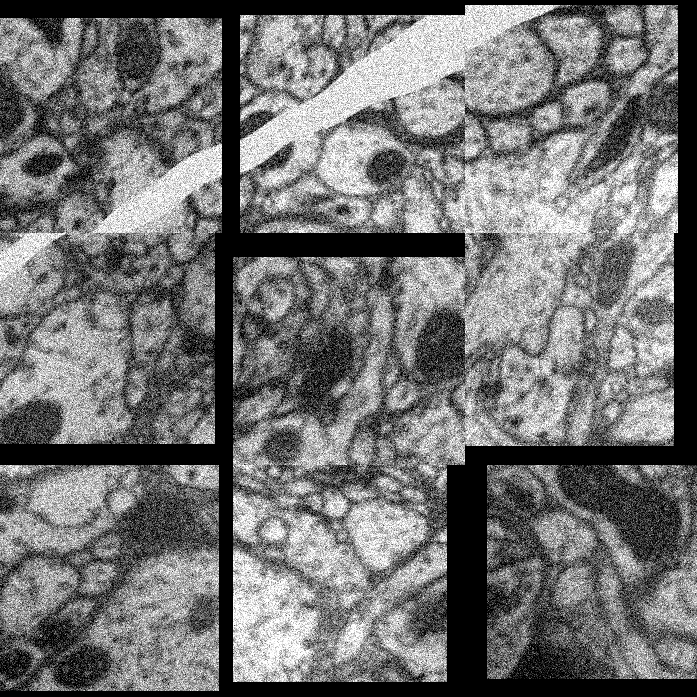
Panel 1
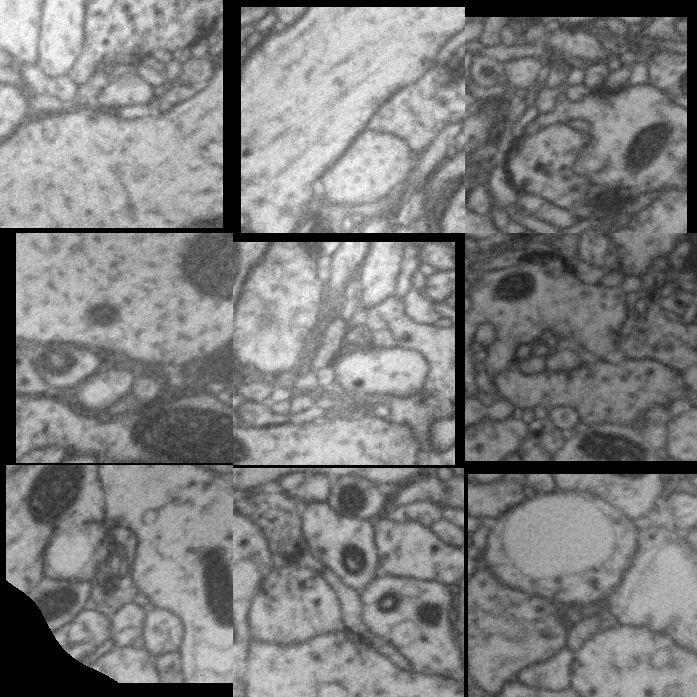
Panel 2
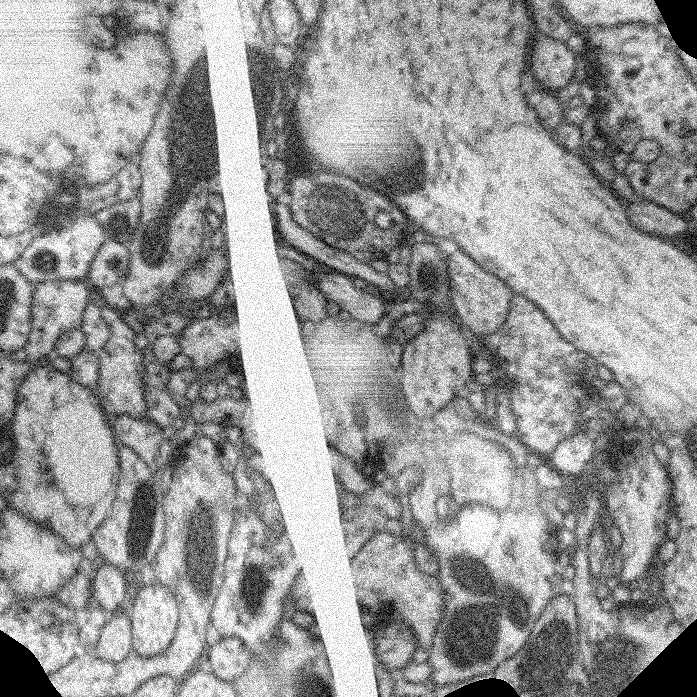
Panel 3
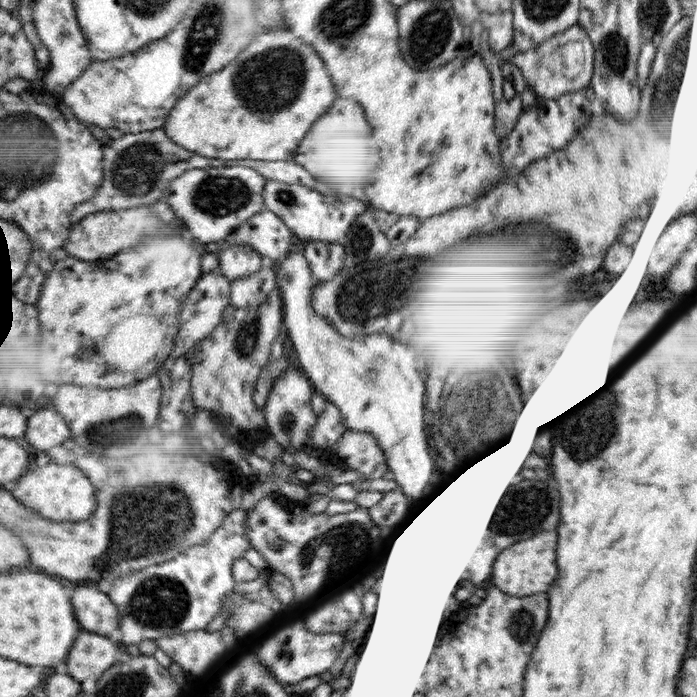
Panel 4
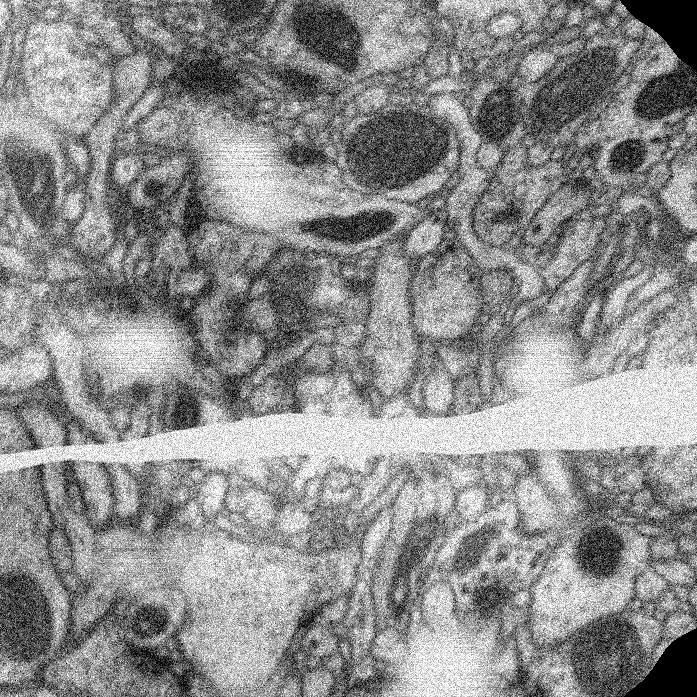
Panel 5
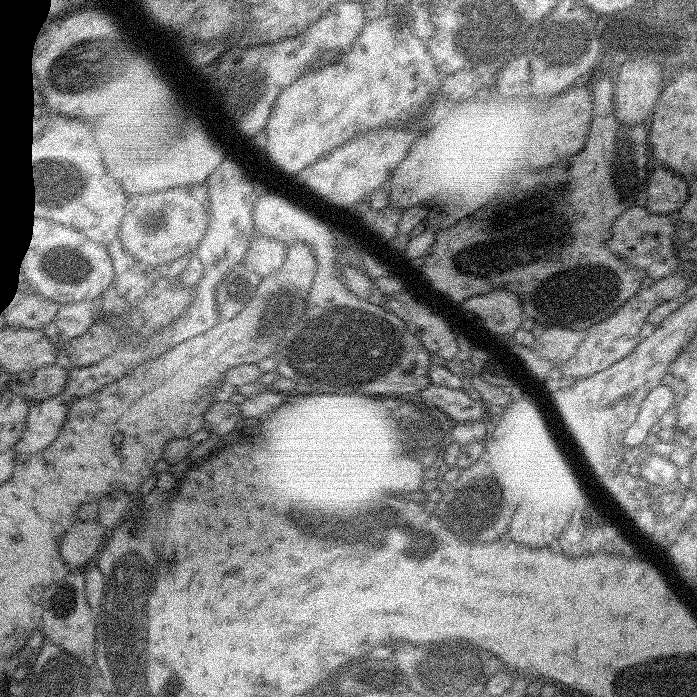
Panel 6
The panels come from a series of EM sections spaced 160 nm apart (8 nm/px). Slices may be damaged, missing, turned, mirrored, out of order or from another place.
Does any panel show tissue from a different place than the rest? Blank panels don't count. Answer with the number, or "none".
5

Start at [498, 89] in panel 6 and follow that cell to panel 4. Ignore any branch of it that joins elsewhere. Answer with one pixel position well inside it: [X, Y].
[8, 420]

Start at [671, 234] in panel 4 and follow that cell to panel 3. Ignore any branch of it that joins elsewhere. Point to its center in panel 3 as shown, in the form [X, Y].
[286, 21]

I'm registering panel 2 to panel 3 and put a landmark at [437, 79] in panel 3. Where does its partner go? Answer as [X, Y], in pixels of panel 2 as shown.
[128, 204]

